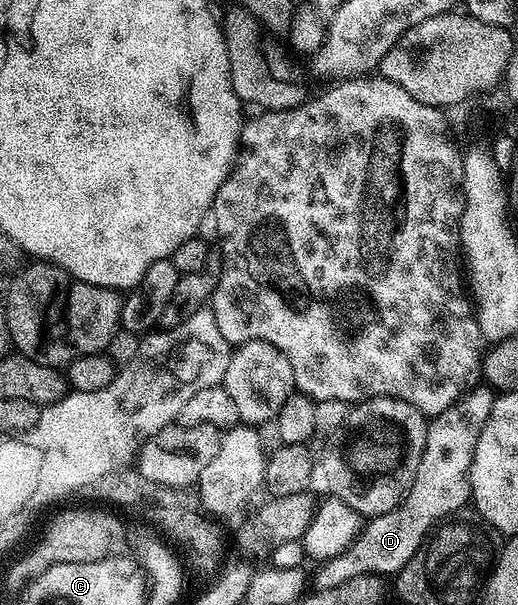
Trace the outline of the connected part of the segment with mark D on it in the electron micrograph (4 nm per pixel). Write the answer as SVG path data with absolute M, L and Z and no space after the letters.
M476 384L429 421L422 464L418 464L418 472L404 501L390 512L365 521L360 534L342 553L317 565L317 587L344 584L352 577L363 574L399 574L404 565L420 553L421 544L440 519L469 505L472 489L468 483L468 470L472 466L478 436L482 436L482 428L492 411L493 401L492 387Z

